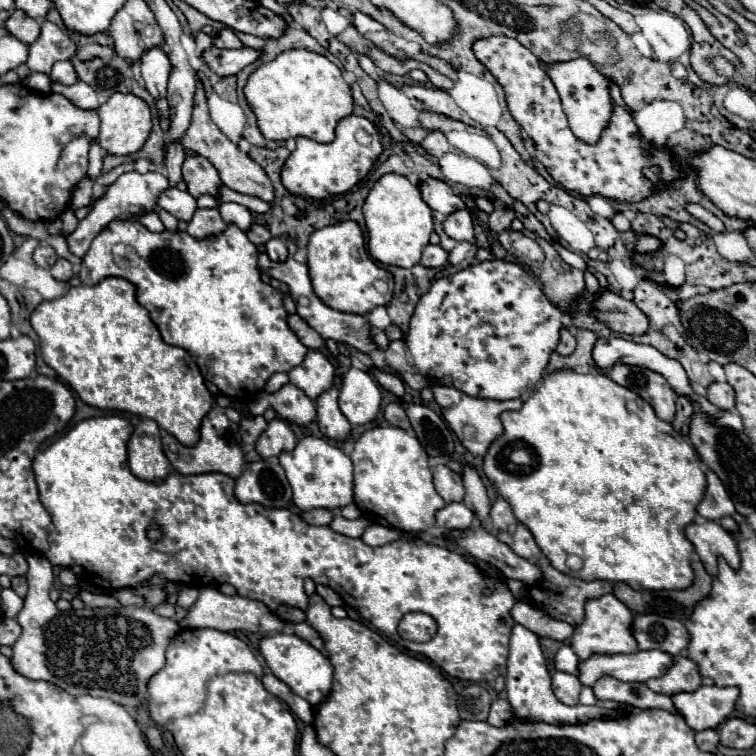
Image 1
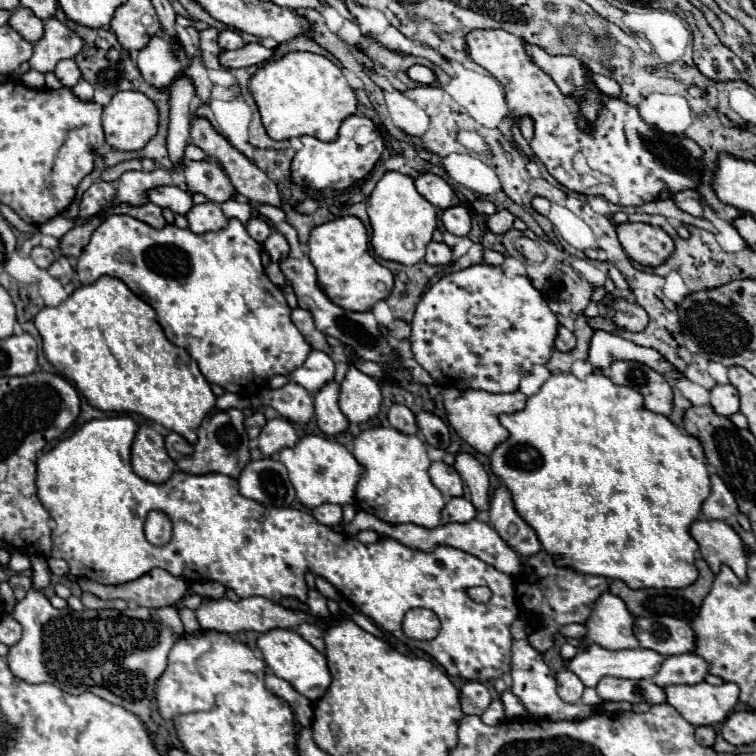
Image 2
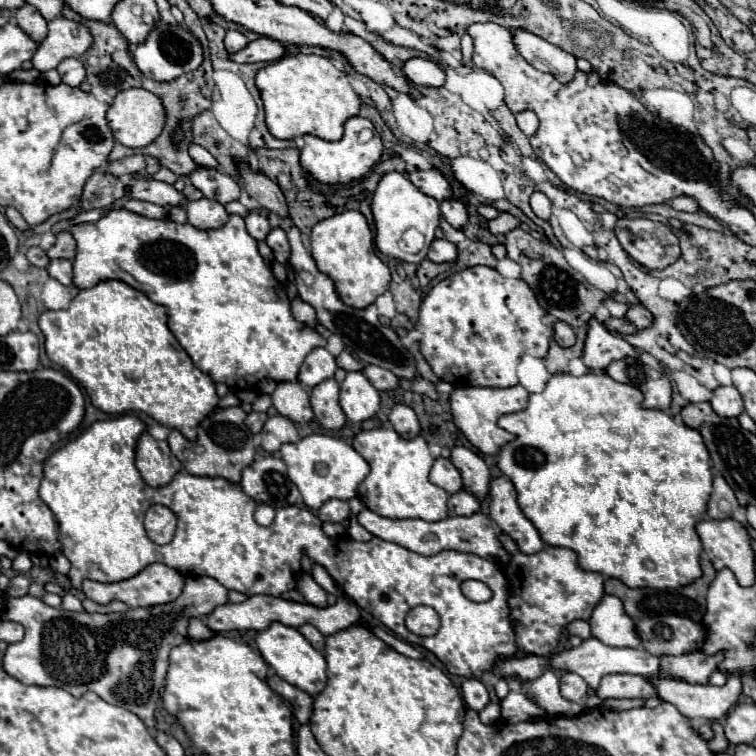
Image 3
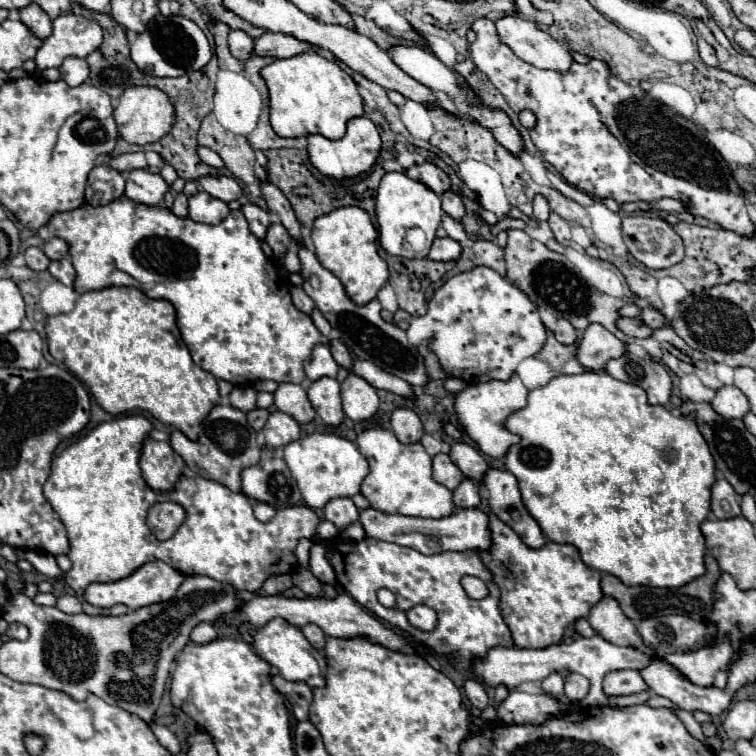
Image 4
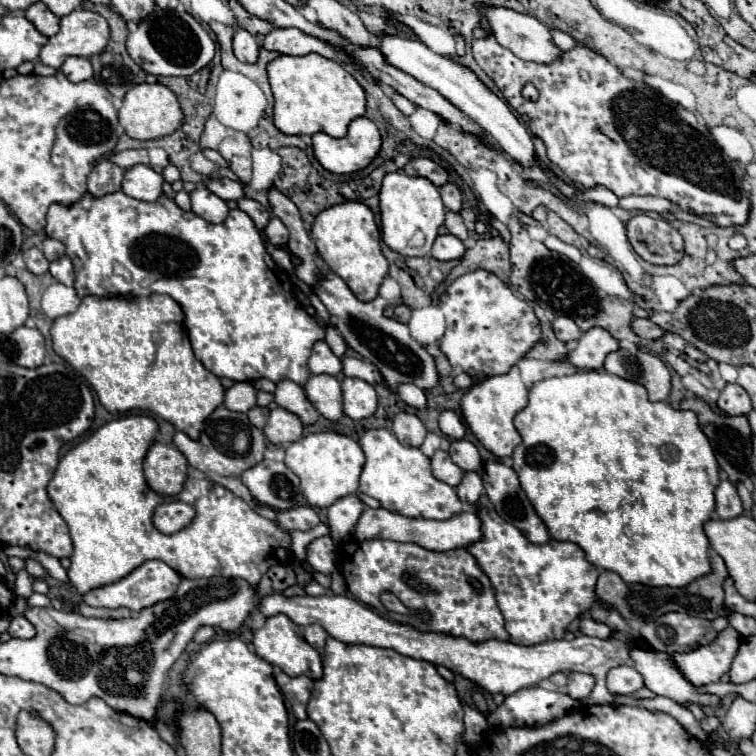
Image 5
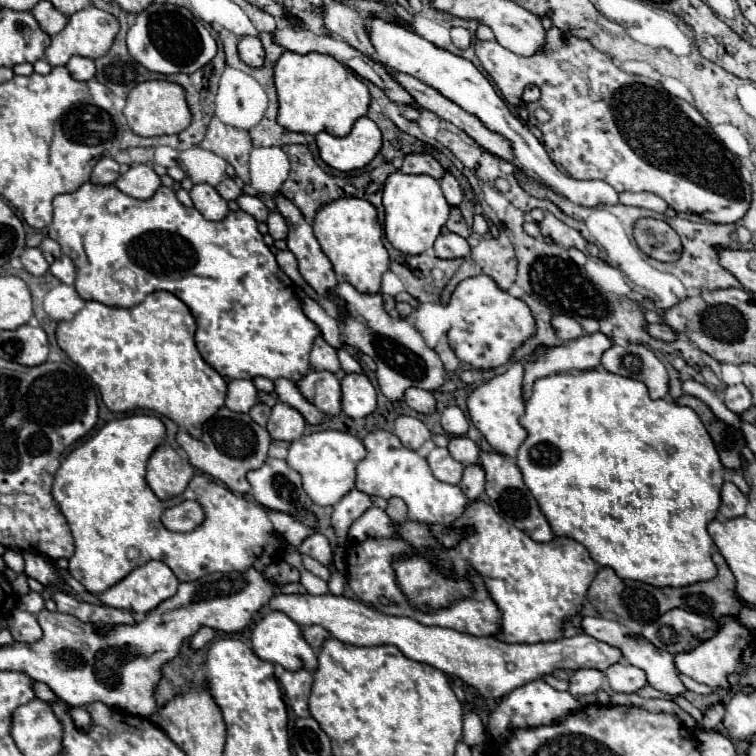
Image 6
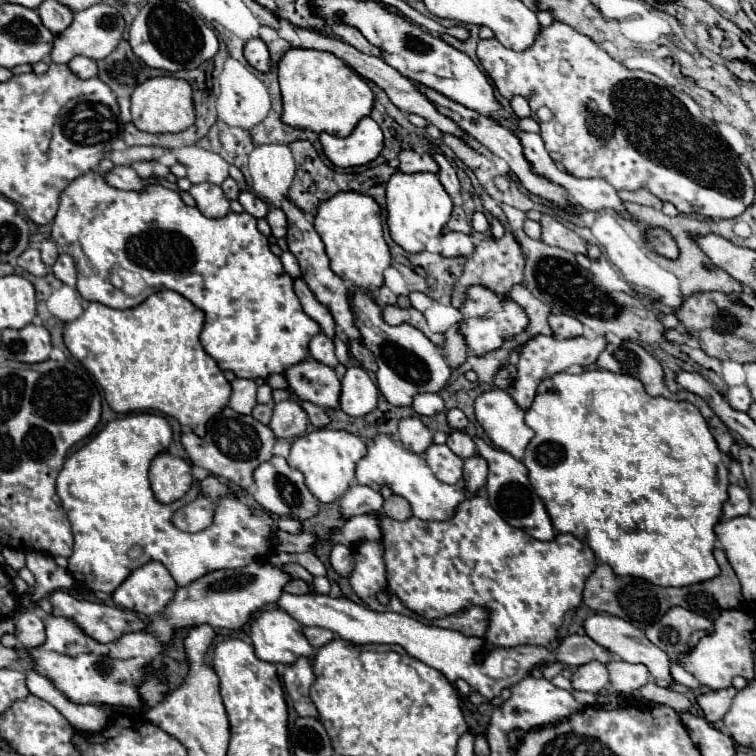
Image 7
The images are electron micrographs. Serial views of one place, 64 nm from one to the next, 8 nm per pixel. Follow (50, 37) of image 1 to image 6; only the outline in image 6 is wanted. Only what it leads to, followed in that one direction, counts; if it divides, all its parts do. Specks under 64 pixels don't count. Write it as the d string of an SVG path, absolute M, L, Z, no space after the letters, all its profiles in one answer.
M88 6L80 12L74 12L70 18L68 18L68 24L62 32L58 32L56 36L52 36L52 44L48 46L46 50L46 60L50 62L50 66L64 66L72 56L86 56L86 58L102 58L106 56L106 52L112 48L114 44L114 38L118 34L118 20L106 12L106 10L100 10L96 6Z

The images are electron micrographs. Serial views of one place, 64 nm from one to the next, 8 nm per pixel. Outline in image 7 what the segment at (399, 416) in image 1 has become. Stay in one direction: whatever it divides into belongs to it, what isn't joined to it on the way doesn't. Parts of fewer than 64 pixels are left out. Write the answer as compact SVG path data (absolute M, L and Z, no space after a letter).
M404 418L398 424L398 436L406 448L414 454L424 454L432 444L432 432L422 424L420 418Z

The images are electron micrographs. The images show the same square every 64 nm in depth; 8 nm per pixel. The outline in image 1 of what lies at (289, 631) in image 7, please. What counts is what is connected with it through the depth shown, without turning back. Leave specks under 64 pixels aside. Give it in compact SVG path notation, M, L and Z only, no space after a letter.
M278 632L278 634L266 636L260 640L260 652L266 660L266 666L274 672L274 676L280 678L284 684L288 684L292 692L296 692L298 696L308 700L312 706L318 706L330 694L330 688L332 688L330 660L322 652L318 652L314 646L310 646L308 642L298 638L296 634Z

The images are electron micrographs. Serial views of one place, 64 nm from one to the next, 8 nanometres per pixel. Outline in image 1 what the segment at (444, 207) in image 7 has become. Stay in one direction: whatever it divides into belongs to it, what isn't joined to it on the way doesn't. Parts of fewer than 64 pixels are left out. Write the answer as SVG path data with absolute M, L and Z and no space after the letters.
M384 174L370 190L362 212L368 226L368 250L372 258L400 268L412 268L420 262L422 250L434 230L434 218L432 208L420 198L416 184L400 174Z

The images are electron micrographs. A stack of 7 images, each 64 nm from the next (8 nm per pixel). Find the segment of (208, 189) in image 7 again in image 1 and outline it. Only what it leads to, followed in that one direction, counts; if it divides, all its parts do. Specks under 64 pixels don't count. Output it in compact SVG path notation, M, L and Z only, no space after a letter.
M198 208L188 222L188 234L196 238L204 238L208 234L220 234L226 230L226 222L222 220L218 208Z

